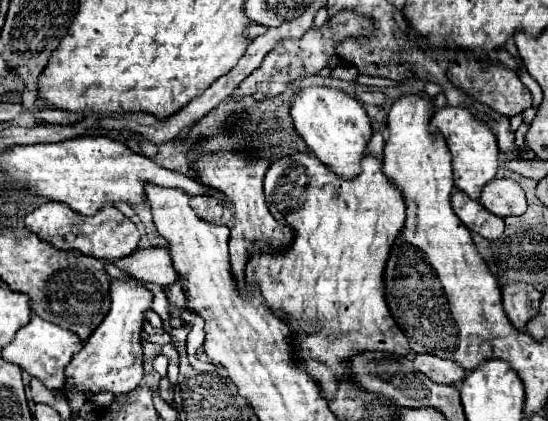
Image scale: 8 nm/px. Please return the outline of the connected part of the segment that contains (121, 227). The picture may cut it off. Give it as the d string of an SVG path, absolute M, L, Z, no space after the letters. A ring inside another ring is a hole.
M50 201L50 203L42 203L38 209L28 213L24 217L24 223L42 241L48 241L54 247L78 249L88 257L96 257L104 261L116 261L130 255L138 247L138 241L140 241L140 233L136 225L112 205L102 207L102 211L98 211L92 217L82 217L80 213L74 213L70 207Z

